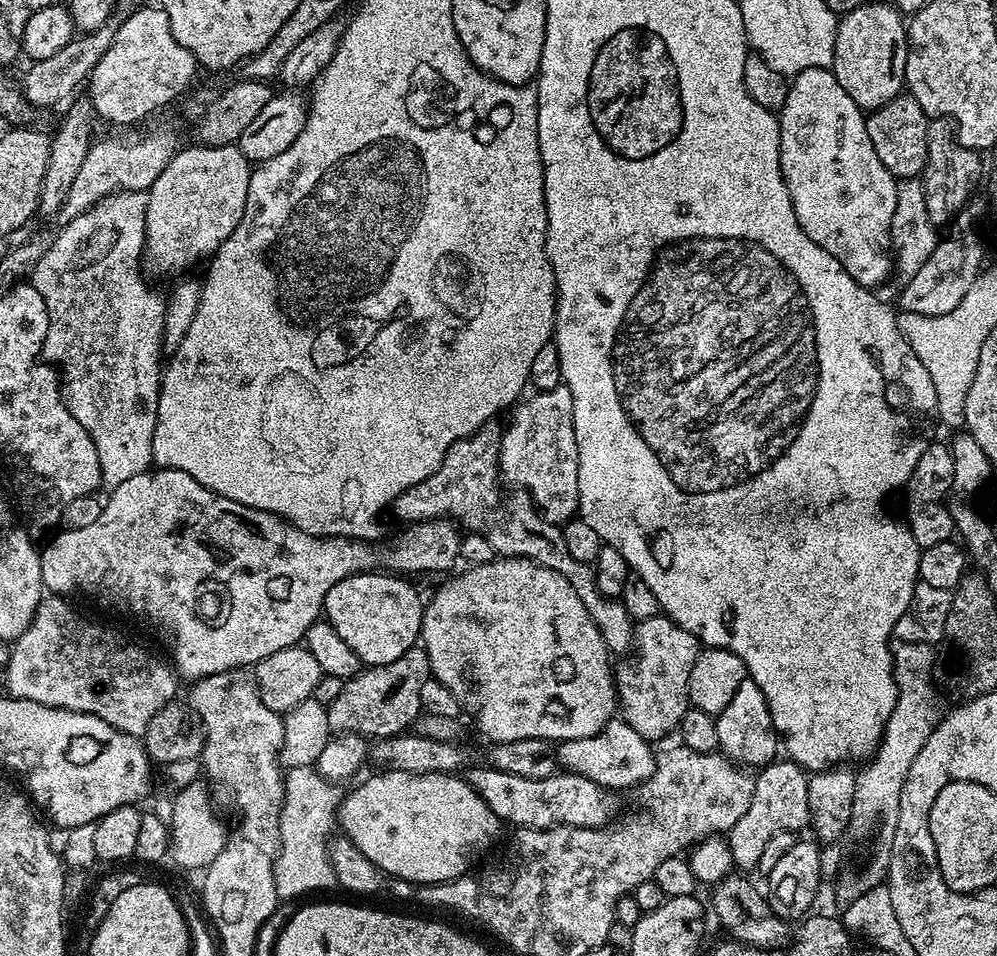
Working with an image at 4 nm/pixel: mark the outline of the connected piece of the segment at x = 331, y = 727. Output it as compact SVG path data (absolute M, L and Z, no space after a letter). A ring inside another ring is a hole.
M423 647L406 650L402 658L389 664L365 667L342 686L342 694L327 704L328 731L332 734L361 736L363 738L383 738L401 735L416 716L421 715L420 695L422 682L430 679L428 655ZM372 736L372 737L370 737Z

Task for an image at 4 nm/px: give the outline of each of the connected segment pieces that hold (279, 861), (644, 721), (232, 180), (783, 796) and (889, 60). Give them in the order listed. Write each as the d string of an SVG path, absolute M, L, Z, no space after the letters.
M313 765L292 767L285 771L284 804L279 814L279 850L276 853L276 859L273 860L275 890L279 899L292 900L294 896L335 885L332 863L328 858L328 837L326 838L326 835L333 828L335 831L339 806L344 794L343 791L340 792L333 788L335 787L321 776Z
M663 614L639 621L634 628L634 654L625 664L615 665L614 683L619 715L639 736L649 742L677 731L680 719L690 707L688 683L690 670L702 651L702 645L690 630L682 630Z
M197 146L198 148L181 147L175 153L172 160L162 170L160 176L154 181L152 187L148 189L146 195L148 197L148 205L144 211L144 246L146 249L147 259L152 259L152 264L156 268L161 268L164 272L183 273L183 268L188 268L191 264L196 264L200 259L211 257L221 246L222 242L226 242L226 238L230 238L230 234L234 234L234 230L238 226L238 222L242 218L242 214L246 210L246 194L248 193L248 183L253 174L250 167L250 161L247 160L240 152L239 147L207 147Z
M787 758L777 759L765 764L755 777L754 794L750 798L750 806L746 806L746 814L734 822L734 826L726 833L726 841L732 851L733 865L741 873L751 874L760 866L762 849L766 842L779 832L799 833L800 827L809 823L808 814L808 776L805 769L792 763Z
M866 2L853 12L843 13L836 25L831 69L838 78L838 86L854 98L861 110L880 108L901 95L906 88L904 71L908 57L908 33L901 13L891 3L888 4Z

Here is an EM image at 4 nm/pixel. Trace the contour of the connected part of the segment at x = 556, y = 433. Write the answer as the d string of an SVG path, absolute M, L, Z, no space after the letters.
M564 383L549 392L537 391L511 409L512 421L500 438L499 475L512 484L521 484L539 515L549 524L563 526L577 515L578 462L580 451L574 438L574 402Z

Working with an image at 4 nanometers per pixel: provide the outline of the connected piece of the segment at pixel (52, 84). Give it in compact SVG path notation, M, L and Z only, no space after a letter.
M113 14L109 16L108 23L103 24L94 32L77 35L66 46L62 46L62 50L58 50L58 54L35 61L31 65L32 69L24 76L24 84L22 83L22 91L25 98L28 99L28 103L40 109L48 108L51 104L62 103L61 105L63 105L65 102L71 101L77 95L76 87L80 83L83 85L91 77L94 66L102 58L102 54L106 54L106 50L110 50L116 37L116 29L120 27L121 23L121 17Z

